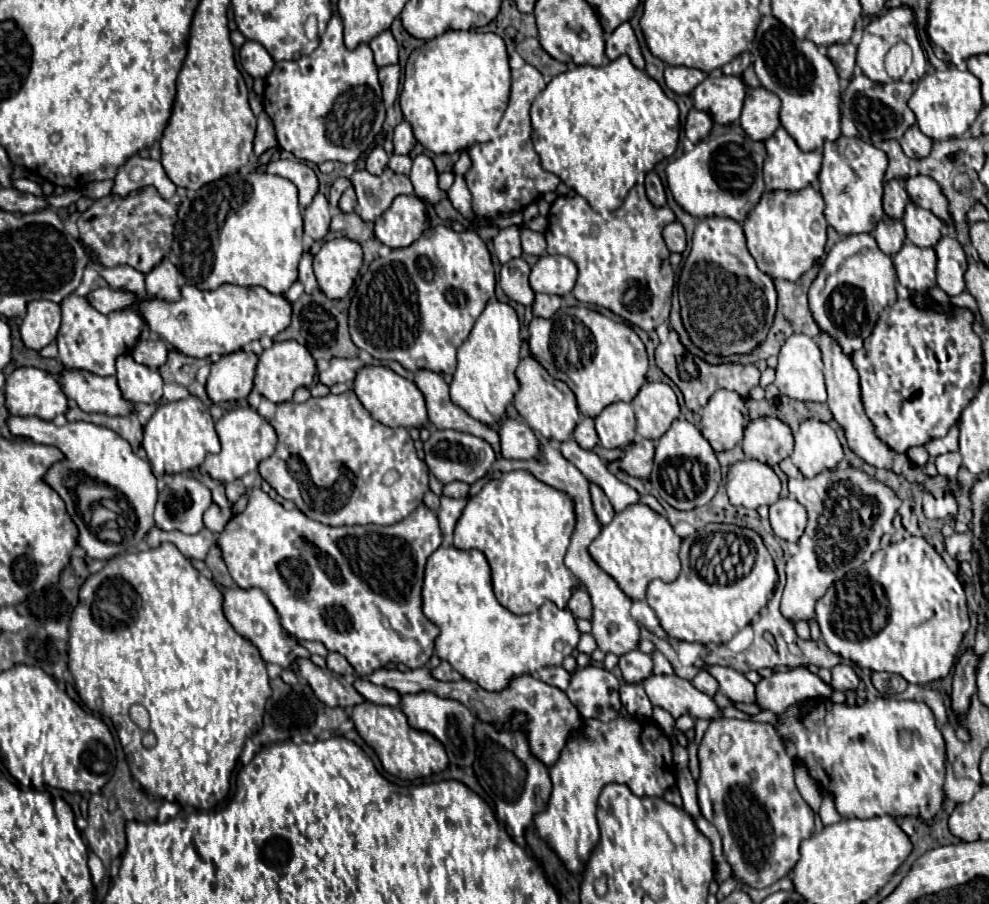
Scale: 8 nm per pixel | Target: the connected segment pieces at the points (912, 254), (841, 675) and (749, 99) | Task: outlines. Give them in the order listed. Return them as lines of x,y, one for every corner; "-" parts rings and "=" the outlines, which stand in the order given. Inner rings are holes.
905,242
903,248
893,256
899,284
917,292
929,290
937,284
935,262
937,258
933,248
919,248
911,242
=
837,664
837,666
833,666
831,674
833,674
831,686
835,690
839,690
839,692
851,692
859,684
859,678
857,678
855,670
849,664
=
765,86
747,88
745,106
741,112
741,128
751,140
767,140
779,126
781,100

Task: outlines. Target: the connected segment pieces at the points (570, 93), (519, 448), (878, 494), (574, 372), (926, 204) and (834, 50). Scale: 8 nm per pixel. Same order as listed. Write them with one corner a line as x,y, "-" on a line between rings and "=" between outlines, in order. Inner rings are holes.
619,56
617,60
611,60
607,66
575,66
573,69
568,69
567,72
555,76
547,88
535,98
533,106
531,106
531,122
533,122
533,148
535,152
539,154
541,158
541,166
547,170
547,172
553,172
555,176
559,176
563,180
565,186
569,186
571,190
575,190
579,196
583,196
593,210
597,212
611,212
611,210
617,210
627,192
645,178
647,172
651,172
655,168
657,162
661,162
663,158
671,156
675,150
677,150
677,140
679,140
679,108
677,104
667,98
667,94
663,92
663,88
645,72
645,70
639,70
631,64
629,56
=
505,418
501,420
497,434
503,458
517,458
517,460
539,458
539,448
537,448
539,438
525,422
=
847,466
845,470
823,470
815,478
789,478
789,494
807,510
809,524
799,538
799,552
791,556
787,562
787,584
781,598
781,612
791,620
809,620
815,616
815,602
827,592
827,588
845,576
849,570
859,568
863,562
871,558
873,552
879,550
879,540
883,534
893,530
893,518
901,506
901,498
897,492
875,476
863,472
861,468
=
575,306
561,308
553,318
533,318
529,324
533,358
553,376
563,380
577,396
585,416
599,416
613,402
631,402
645,382
647,352
639,336
623,322
613,322
597,310
=
929,176
907,178
905,188
915,204
921,204
921,208
931,210
945,224
953,222
953,216
949,212
949,202
947,202
941,186
933,178
929,178
=
851,42
833,44
833,46
827,48
827,56
833,62
839,78
849,80
849,76
855,70
855,54
857,54
857,48

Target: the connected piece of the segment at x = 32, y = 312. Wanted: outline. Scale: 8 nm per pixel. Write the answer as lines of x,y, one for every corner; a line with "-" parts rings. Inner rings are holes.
33,300
27,304
27,314
21,324
21,340
31,350
41,350
51,344
61,326
61,306
49,300

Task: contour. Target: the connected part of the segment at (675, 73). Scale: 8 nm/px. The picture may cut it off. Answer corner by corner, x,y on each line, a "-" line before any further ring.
667,66
665,68
665,82
677,94
691,94
701,80
705,80
705,72
685,66

